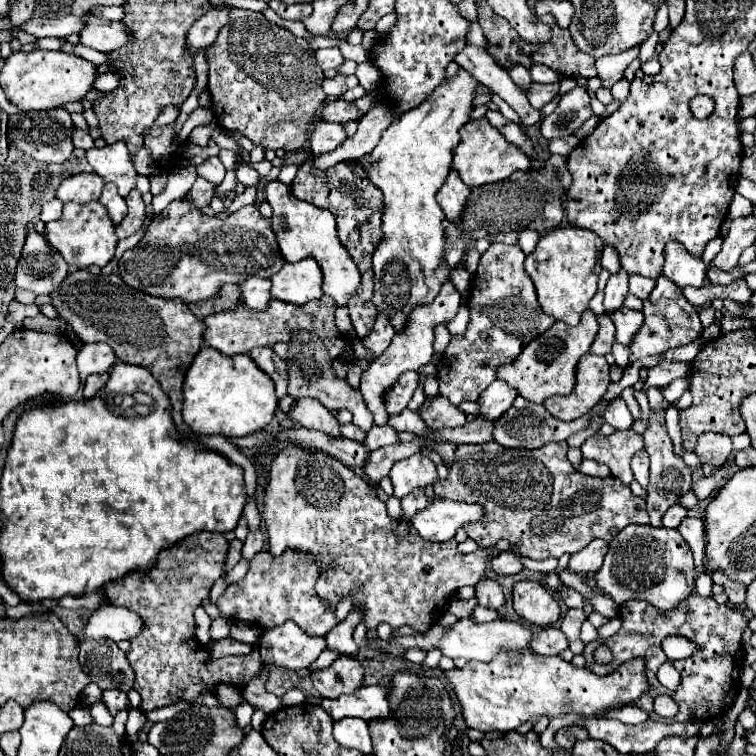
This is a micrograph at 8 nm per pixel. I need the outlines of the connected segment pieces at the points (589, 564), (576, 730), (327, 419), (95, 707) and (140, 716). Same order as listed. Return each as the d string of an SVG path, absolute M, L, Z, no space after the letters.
M593 539L585 549L581 549L579 553L571 555L569 559L569 569L573 573L595 573L607 553L607 541L603 539Z
M565 727L565 729L559 729L555 735L555 743L567 751L571 751L575 741L579 739L587 739L587 731L581 727Z
M299 399L291 411L287 413L287 417L305 429L317 429L323 431L327 435L341 435L339 433L339 423L333 417L333 413L329 409L325 409L317 399Z
M93 703L89 707L89 711L91 711L91 717L97 725L107 725L107 727L113 725L113 717L111 717L111 713L107 711L107 707L103 703Z
M131 709L129 711L129 719L127 719L127 737L131 743L137 743L137 731L143 727L143 723L147 721L145 713L141 713L141 709Z

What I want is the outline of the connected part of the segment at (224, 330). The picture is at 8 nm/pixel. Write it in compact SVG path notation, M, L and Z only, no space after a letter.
M321 297L317 301L309 301L305 305L293 305L293 303L285 303L279 299L269 301L265 311L253 311L245 305L239 305L237 309L227 309L221 313L213 313L211 317L203 319L205 323L205 333L203 333L203 343L221 351L223 355L235 355L235 353L249 353L253 347L267 347L273 345L277 341L291 341L293 335L297 335L299 331L311 331L317 333L323 343L329 349L329 355L333 359L341 357L347 349L347 341L343 339L343 335L339 333L339 329L335 327L335 305L331 297Z

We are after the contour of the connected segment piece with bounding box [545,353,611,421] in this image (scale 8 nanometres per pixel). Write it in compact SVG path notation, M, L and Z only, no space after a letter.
M585 353L577 365L575 389L565 397L549 397L545 401L545 409L561 421L583 417L601 401L609 383L609 365L605 357Z

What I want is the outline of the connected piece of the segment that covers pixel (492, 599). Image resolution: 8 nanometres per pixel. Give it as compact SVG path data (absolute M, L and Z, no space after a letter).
M483 577L483 581L479 581L475 585L475 599L477 599L477 605L489 607L489 609L501 609L505 603L499 583L485 579L485 577Z

